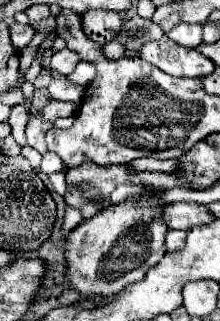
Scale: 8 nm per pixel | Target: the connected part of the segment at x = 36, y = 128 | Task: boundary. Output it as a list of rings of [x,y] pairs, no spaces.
[[[31,112],[25,134],[27,134],[29,146],[33,146],[33,148],[35,148],[37,152],[41,152],[41,154],[47,152],[43,138],[45,138],[45,132],[47,132],[49,128],[51,128],[51,122],[43,122],[41,116],[39,116],[39,112]]]

